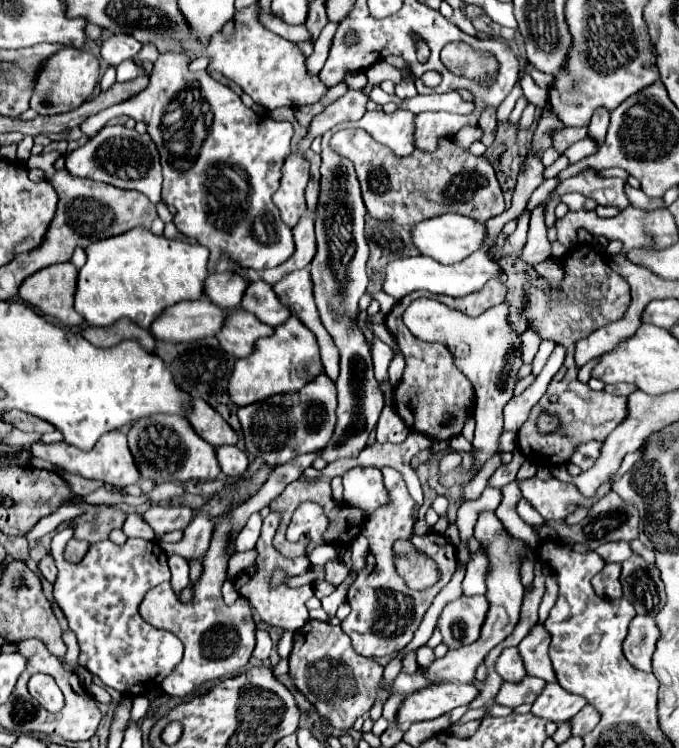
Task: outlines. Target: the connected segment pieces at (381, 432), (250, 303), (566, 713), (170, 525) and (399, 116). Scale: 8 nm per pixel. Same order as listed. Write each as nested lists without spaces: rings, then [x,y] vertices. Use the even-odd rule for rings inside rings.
[[[385,405],[379,423],[377,423],[377,441],[379,443],[401,443],[407,437],[407,425],[399,415],[395,415],[395,409],[391,405]]]
[[[265,281],[249,283],[241,299],[241,307],[245,311],[251,311],[261,323],[267,323],[271,327],[281,325],[289,317],[289,311],[279,303],[273,287]]]
[[[549,683],[545,685],[543,693],[535,699],[533,713],[553,723],[565,723],[575,717],[583,705],[587,705],[583,697],[567,693],[557,683]]]
[[[151,505],[145,513],[143,519],[155,529],[157,535],[163,535],[167,531],[175,531],[175,529],[185,529],[191,519],[193,519],[193,509],[187,505]]]
[[[397,109],[393,115],[383,111],[367,111],[359,121],[341,127],[365,129],[376,141],[389,145],[395,155],[411,155],[415,151],[415,121],[411,111]]]

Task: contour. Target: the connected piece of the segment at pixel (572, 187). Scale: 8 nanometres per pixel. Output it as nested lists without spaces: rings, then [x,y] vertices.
[[[583,171],[577,177],[571,177],[567,181],[561,181],[557,189],[551,193],[553,195],[565,195],[565,193],[583,193],[585,197],[597,201],[597,205],[605,207],[629,207],[629,199],[625,195],[625,181],[623,179],[601,179],[595,175],[595,171]]]

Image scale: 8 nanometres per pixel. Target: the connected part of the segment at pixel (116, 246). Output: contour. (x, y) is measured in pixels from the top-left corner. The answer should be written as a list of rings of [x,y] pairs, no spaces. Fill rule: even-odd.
[[[135,227],[121,235],[95,241],[85,251],[89,259],[79,269],[75,311],[93,327],[107,327],[127,317],[139,327],[149,329],[165,307],[203,295],[209,259],[209,251],[203,245],[165,239],[163,235],[159,237],[143,227]]]

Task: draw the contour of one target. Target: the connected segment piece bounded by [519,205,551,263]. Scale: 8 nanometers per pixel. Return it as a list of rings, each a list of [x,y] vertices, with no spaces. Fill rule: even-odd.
[[[539,205],[531,213],[529,239],[527,239],[527,245],[523,247],[519,259],[523,263],[537,263],[537,261],[545,261],[549,257],[551,257],[551,241],[547,237],[547,227],[543,221],[543,205]]]

